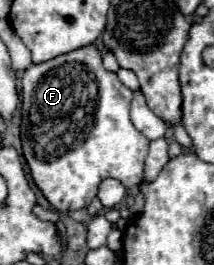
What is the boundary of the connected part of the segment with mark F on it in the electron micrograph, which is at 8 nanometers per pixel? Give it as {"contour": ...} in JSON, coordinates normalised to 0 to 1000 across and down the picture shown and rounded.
{"contour":[[[435,166],[192,242],[145,242],[117,264],[98,317],[107,317],[107,400],[98,400],[107,589],[145,634],[173,709],[276,800],[341,800],[369,785],[407,785],[416,762],[453,740],[453,709],[491,672],[547,672],[584,709],[659,694],[696,528],[621,475],[603,445],[603,392],[621,347],[556,309],[547,279],[519,279],[481,257],[472,196]]]}

